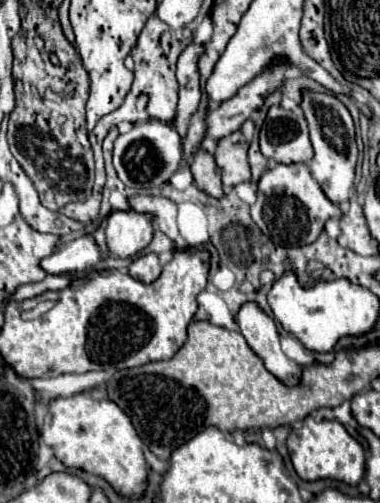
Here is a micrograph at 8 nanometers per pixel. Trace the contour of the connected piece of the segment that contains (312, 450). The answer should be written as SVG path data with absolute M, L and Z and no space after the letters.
M306 416L300 428L294 428L288 436L288 452L294 464L294 470L302 480L320 480L334 478L346 484L358 484L364 476L364 448L352 438L338 420L314 420Z

